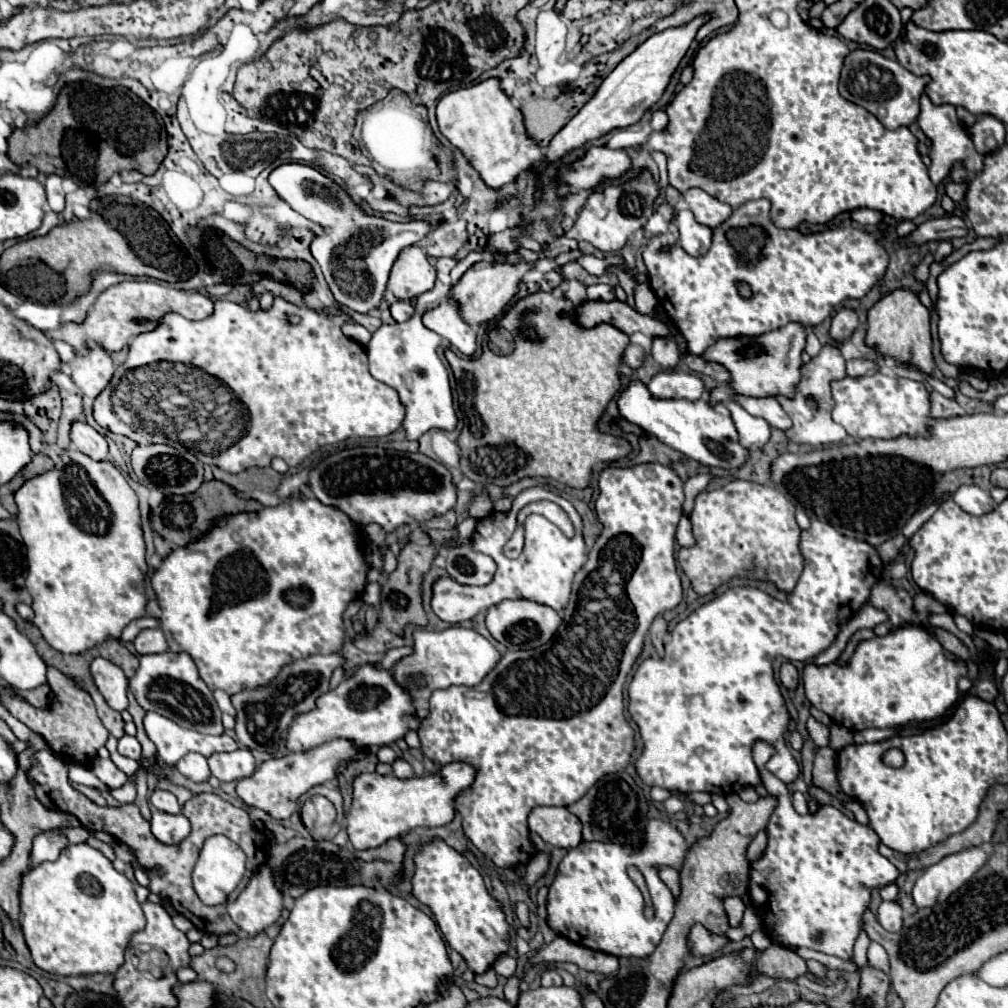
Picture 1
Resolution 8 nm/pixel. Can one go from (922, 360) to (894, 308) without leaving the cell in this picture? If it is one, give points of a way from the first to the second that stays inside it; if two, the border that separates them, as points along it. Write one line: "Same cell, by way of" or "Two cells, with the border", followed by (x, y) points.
Same cell, by way of (913, 334)

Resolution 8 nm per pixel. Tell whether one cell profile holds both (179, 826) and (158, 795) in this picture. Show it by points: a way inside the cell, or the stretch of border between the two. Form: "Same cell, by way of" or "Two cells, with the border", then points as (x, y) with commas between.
Two cells, with the border (152, 807), (156, 808), (159, 812), (169, 813), (170, 815), (179, 815), (182, 812)

